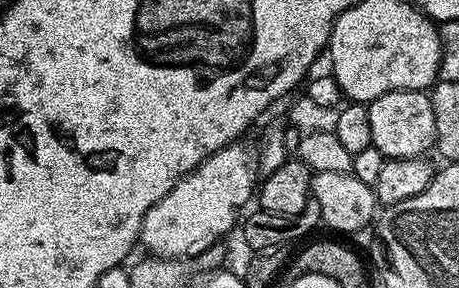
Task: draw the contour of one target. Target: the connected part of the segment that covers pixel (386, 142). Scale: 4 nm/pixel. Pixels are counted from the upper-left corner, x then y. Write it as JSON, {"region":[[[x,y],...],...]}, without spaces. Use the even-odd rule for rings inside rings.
{"region":[[[415,89],[388,93],[368,102],[371,119],[372,148],[378,149],[385,159],[421,159],[428,149],[434,148],[437,139],[435,111],[430,94]]]}

